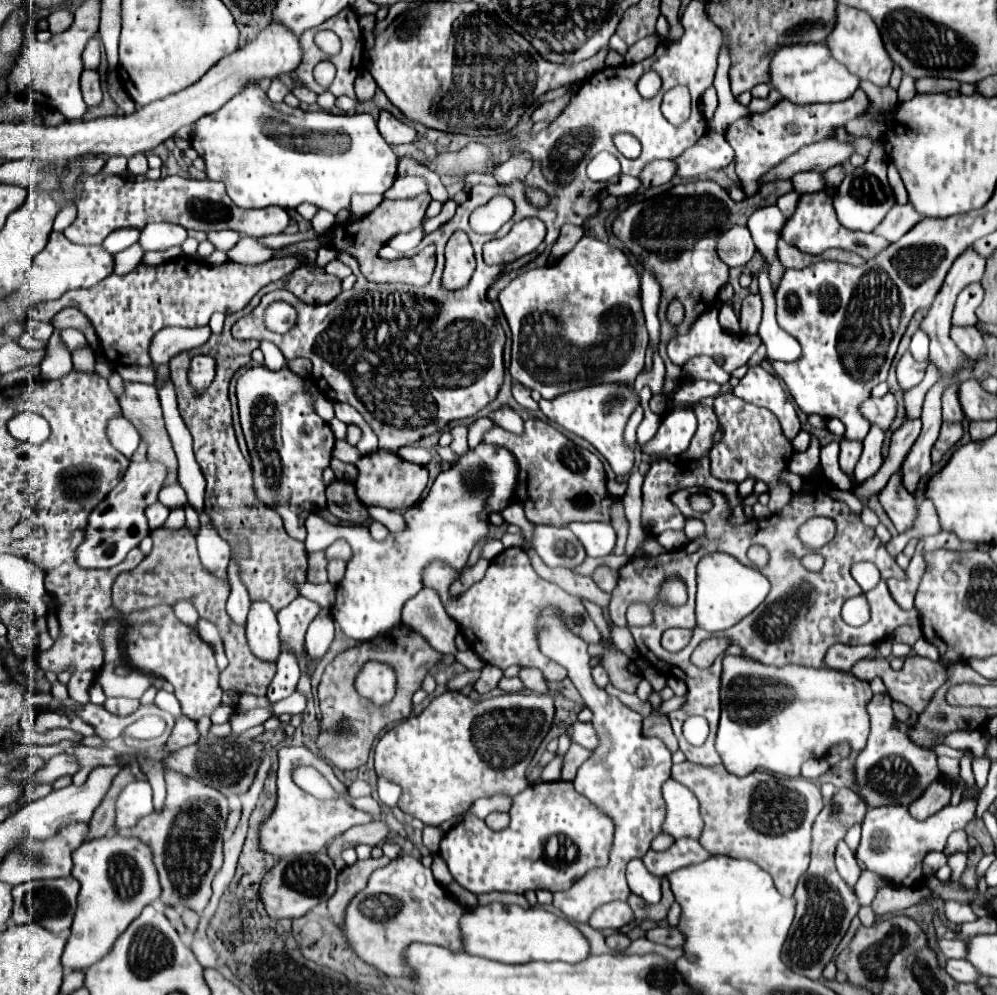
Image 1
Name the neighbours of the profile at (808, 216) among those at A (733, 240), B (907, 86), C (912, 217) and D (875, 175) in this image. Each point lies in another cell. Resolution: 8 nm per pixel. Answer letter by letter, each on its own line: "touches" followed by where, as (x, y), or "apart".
A: apart
B: apart
C: touches (879, 237)
D: touches (842, 224)

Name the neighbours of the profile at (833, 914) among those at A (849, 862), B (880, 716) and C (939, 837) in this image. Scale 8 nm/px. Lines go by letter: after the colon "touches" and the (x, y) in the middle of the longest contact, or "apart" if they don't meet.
A: touches (836, 866)
B: touches (862, 798)
C: touches (865, 814)

